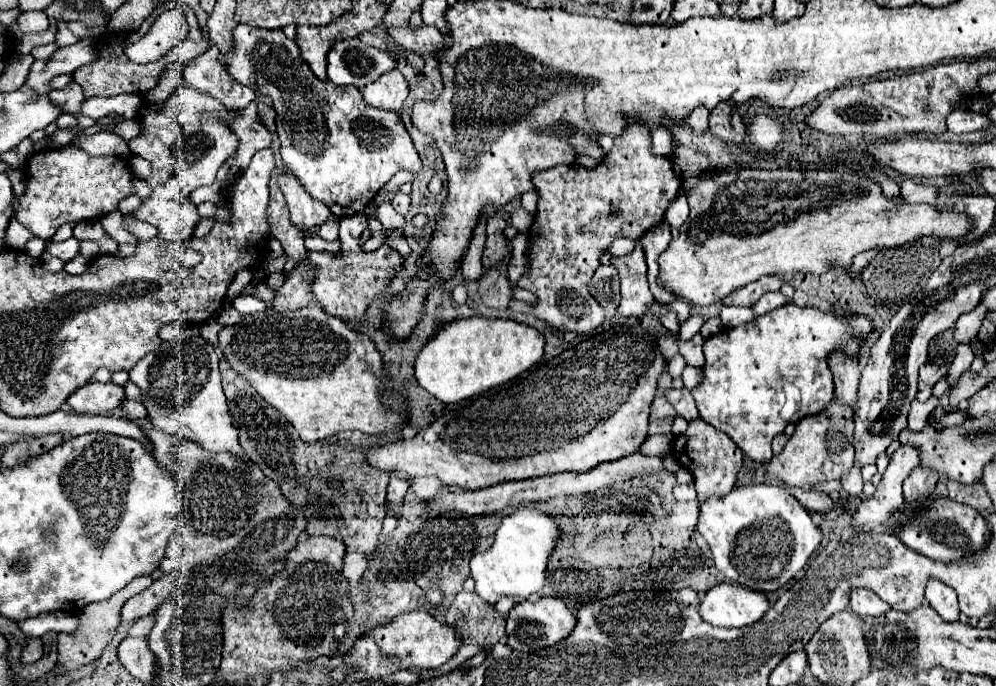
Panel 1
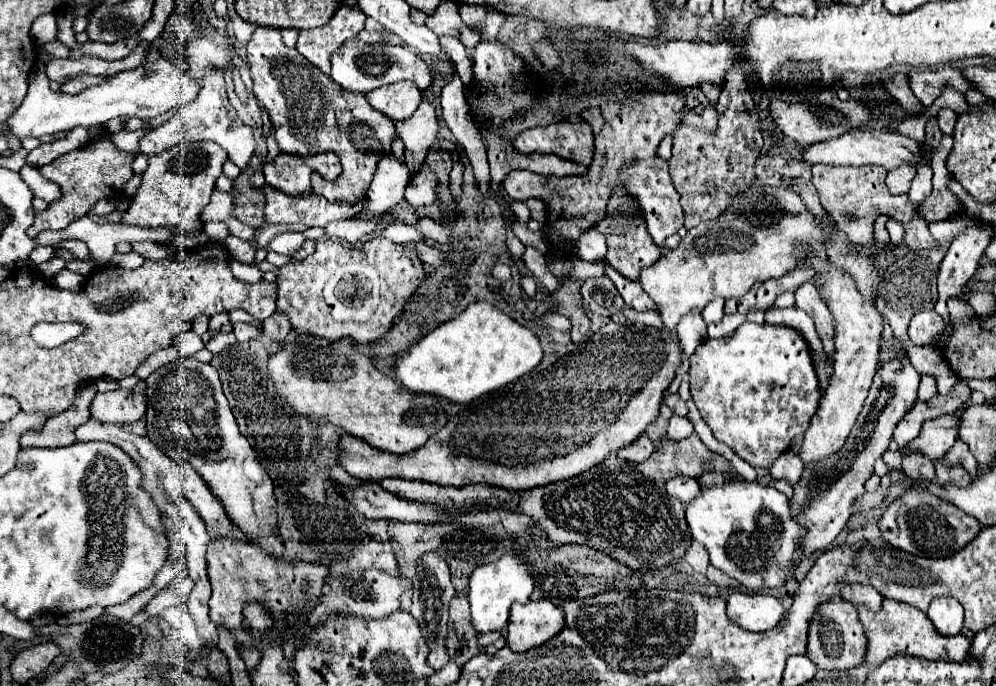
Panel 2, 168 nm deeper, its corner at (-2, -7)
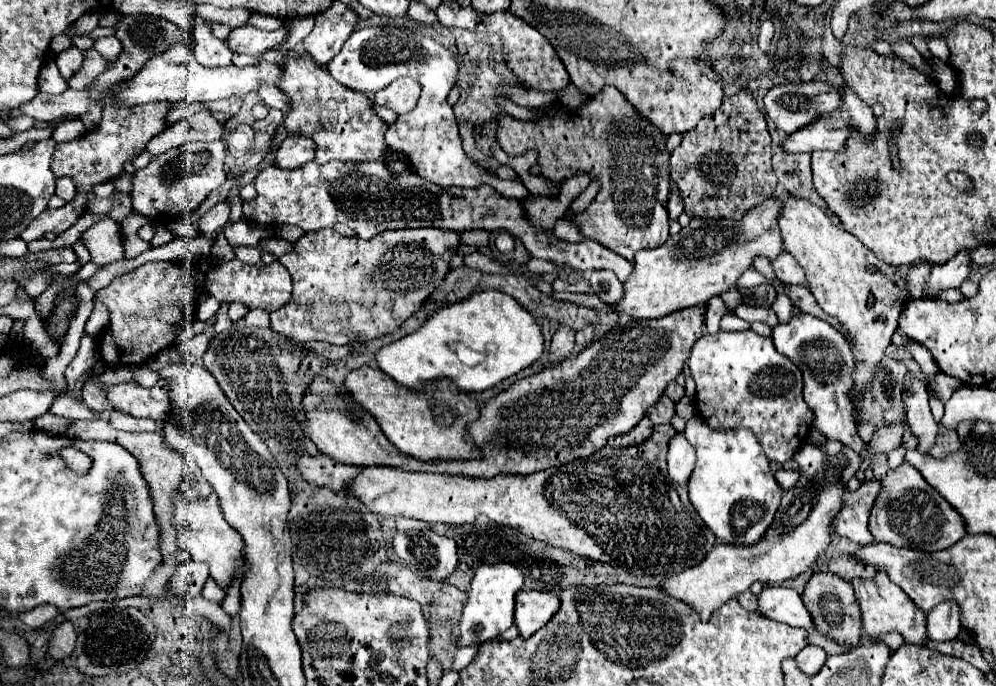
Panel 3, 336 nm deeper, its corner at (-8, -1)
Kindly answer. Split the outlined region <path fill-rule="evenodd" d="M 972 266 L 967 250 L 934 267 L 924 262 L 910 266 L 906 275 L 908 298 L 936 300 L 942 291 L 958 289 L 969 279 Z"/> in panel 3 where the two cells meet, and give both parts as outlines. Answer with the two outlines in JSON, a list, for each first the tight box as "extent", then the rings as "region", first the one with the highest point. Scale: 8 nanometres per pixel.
[{"extent":[925,250,972,300],"region":[[[967,250],[957,252],[953,259],[941,265],[934,265],[925,280],[928,299],[936,300],[942,291],[958,289],[969,279],[972,266],[970,251]]]},{"extent":[906,262,932,299],"region":[[[924,262],[917,264],[917,266],[910,266],[906,275],[909,299],[928,299],[925,290],[925,280],[927,280],[931,269],[932,266]]]}]

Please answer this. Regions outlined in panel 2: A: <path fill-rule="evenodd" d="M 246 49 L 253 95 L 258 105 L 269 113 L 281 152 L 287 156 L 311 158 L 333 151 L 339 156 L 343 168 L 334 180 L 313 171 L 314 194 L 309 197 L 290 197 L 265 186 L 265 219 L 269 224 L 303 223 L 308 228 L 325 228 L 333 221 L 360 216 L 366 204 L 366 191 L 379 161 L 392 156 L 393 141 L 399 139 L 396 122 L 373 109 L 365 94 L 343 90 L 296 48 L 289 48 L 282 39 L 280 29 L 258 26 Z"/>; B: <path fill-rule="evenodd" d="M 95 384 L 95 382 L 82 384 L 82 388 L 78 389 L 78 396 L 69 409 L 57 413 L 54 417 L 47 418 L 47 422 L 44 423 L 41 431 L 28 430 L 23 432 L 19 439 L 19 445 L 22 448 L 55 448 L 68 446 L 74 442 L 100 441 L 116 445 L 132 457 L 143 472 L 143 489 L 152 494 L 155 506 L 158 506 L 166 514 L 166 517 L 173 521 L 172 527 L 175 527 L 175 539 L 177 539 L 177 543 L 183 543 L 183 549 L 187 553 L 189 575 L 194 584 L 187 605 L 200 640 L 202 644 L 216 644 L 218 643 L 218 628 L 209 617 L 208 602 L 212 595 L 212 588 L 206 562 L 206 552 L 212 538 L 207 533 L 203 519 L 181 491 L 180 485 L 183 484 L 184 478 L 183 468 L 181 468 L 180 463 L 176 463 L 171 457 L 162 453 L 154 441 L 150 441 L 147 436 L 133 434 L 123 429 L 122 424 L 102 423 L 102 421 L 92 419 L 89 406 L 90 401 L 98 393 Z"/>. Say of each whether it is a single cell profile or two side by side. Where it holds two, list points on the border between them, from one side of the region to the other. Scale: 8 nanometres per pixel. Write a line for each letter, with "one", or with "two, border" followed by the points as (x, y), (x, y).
A: two, border (314, 194), (323, 196), (329, 201), (351, 204), (365, 200)
B: two, border (90, 418), (73, 431), (76, 441)

